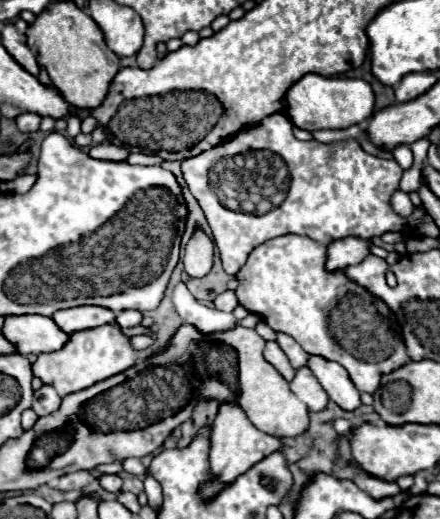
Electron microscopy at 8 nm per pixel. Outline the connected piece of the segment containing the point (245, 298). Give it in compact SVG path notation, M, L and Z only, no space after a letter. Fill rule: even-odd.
M285 234L271 238L259 244L249 254L247 264L237 274L239 288L235 290L235 294L243 308L259 314L263 322L267 322L275 332L285 332L293 336L307 354L319 354L325 360L333 360L341 364L349 372L359 392L373 394L379 388L379 376L389 374L411 360L403 344L401 328L395 324L391 312L387 312L389 306L381 298L373 296L363 286L357 288L357 282L349 280L345 270L329 272L325 268L325 260L327 260L327 246L307 236Z

